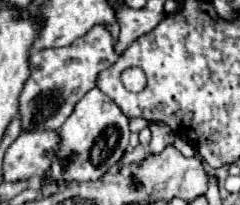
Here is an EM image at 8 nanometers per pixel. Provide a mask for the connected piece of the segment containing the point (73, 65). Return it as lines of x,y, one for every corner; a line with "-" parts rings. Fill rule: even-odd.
96,24
82,38
64,48
48,48
48,50
32,50
28,54
30,62
30,78
24,84
20,94
20,122
24,132
34,130
58,130
66,118
72,114
76,100
80,100
90,88
94,88
96,76
116,62
114,38
104,24

